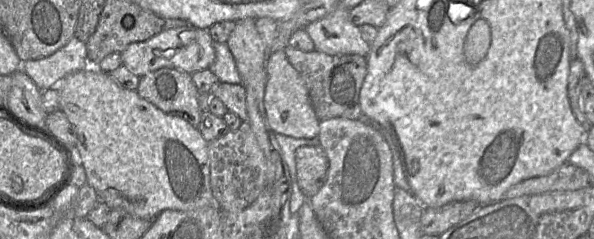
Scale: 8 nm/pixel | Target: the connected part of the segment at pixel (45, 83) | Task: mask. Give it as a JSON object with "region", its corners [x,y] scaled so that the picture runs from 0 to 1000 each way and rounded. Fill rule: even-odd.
{"region":[[[125,151],[81,238],[37,255],[35,285],[69,381],[76,381],[96,360],[114,314],[150,276],[145,180]]]}

